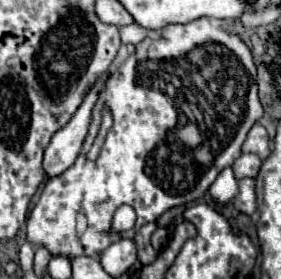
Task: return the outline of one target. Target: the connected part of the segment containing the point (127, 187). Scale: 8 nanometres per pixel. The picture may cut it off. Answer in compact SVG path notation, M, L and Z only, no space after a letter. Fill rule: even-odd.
M207 17L195 19L195 21L185 23L185 25L169 25L169 27L165 27L159 39L143 39L141 43L137 43L137 45L135 45L135 53L129 55L129 57L119 65L119 69L109 75L109 79L107 79L107 83L105 83L105 89L103 89L103 93L99 93L99 99L97 99L97 103L95 103L95 107L93 107L93 117L91 117L89 133L87 133L87 137L85 137L85 143L83 143L83 149L81 149L77 161L75 161L63 175L59 175L59 177L55 177L55 179L49 179L49 181L47 181L47 185L45 185L45 189L43 189L43 193L41 193L41 197L39 197L39 201L37 201L37 205L35 205L35 209L31 211L31 215L29 215L29 219L27 219L27 241L29 241L33 247L45 245L45 247L51 251L51 255L65 255L65 257L69 257L69 259L73 259L75 255L87 255L87 257L99 259L99 255L101 255L111 243L115 243L115 241L121 239L121 237L113 237L113 235L109 233L113 213L115 213L121 205L131 205L131 207L135 209L135 213L137 213L137 223L135 223L135 227L133 227L131 231L127 231L127 235L133 237L145 223L155 221L155 219L157 219L161 213L165 213L167 209L177 207L177 205L185 205L185 203L191 203L191 201L199 199L201 195L207 193L207 189L211 187L211 183L215 181L215 177L217 177L225 167L233 165L233 161L241 155L241 145L243 145L243 141L245 141L245 137L247 137L247 133L249 133L249 129L251 129L261 117L263 117L263 107L261 107L261 101L259 101L259 97L257 97L257 67L255 67L255 63L253 63L253 55L251 55L249 47L247 47L235 33L229 33L229 31L225 31L225 29L221 29L221 27L217 27L217 25L213 25ZM105 105L111 107L113 127L111 127L109 133L107 133L105 145L103 145L103 149L101 149L97 161L89 161L89 159L87 159L87 153L89 153L89 149L91 149L91 145L93 145L93 139L95 139L95 135L97 135L97 121L101 121L101 109L103 109ZM79 209L85 211L87 221L89 221L89 225L87 225L87 229L85 229L83 235L77 235L77 229L75 229L75 215L77 215Z

